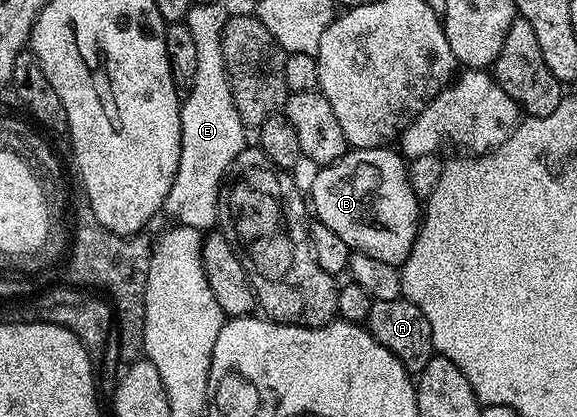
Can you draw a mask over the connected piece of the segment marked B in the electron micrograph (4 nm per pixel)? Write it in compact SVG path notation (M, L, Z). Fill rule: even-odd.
M377 146L367 150L347 149L341 159L330 165L323 165L314 183L308 190L308 202L318 213L317 221L323 226L332 228L344 244L348 244L357 253L376 256L376 260L384 260L388 264L398 266L406 261L412 252L412 244L418 235L420 225L420 200L416 192L412 192L408 162L397 149Z

